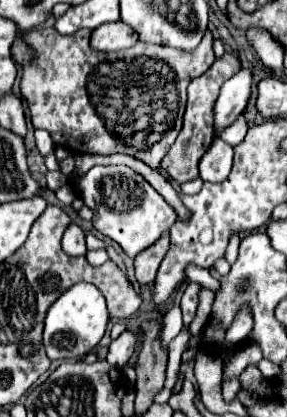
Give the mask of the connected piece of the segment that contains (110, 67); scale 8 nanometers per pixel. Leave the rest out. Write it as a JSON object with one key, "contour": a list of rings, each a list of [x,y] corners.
{"contour":[[[38,27],[26,33],[26,43],[36,49],[36,59],[22,73],[20,93],[30,107],[32,125],[36,129],[46,129],[56,147],[64,147],[74,155],[126,153],[150,167],[158,167],[182,129],[188,83],[208,71],[214,63],[210,29],[206,29],[206,37],[202,37],[198,49],[192,49],[190,53],[150,43],[140,43],[114,53],[100,53],[90,49],[88,39],[90,29],[82,29],[74,35],[60,35],[54,27]]]}

